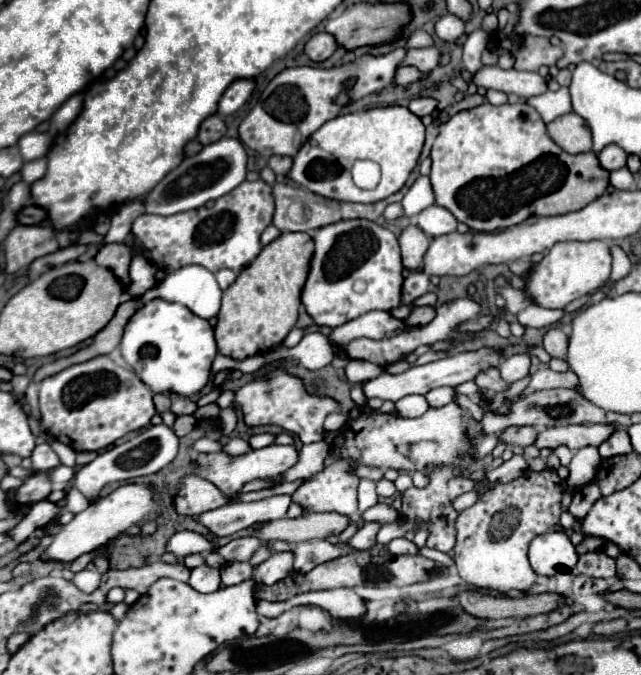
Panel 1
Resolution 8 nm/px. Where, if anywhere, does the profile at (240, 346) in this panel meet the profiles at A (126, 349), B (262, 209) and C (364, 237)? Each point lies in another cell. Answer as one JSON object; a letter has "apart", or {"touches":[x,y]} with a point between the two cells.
{"A":{"touches":[215,340]},"B":{"touches":[252,260]},"C":{"touches":[309,270]}}

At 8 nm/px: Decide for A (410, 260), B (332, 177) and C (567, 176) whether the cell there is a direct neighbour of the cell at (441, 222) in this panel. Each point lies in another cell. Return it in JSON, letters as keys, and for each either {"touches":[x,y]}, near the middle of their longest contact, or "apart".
{"A":{"touches":[421,229]},"B":"apart","C":{"touches":[448,210]}}

